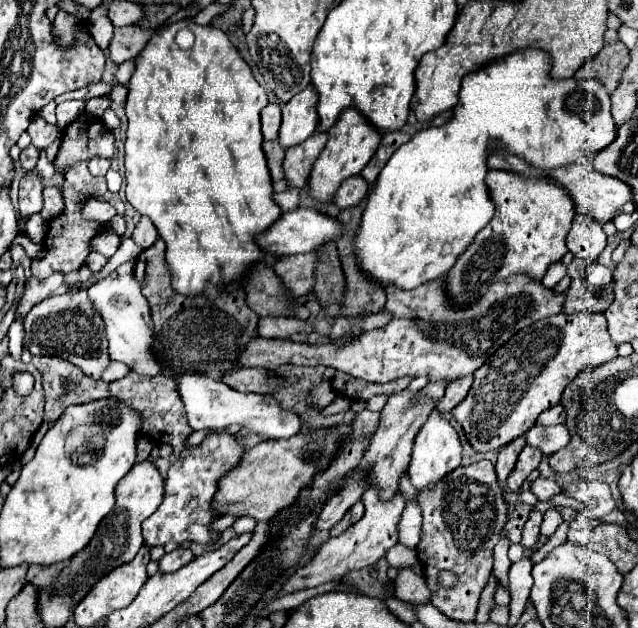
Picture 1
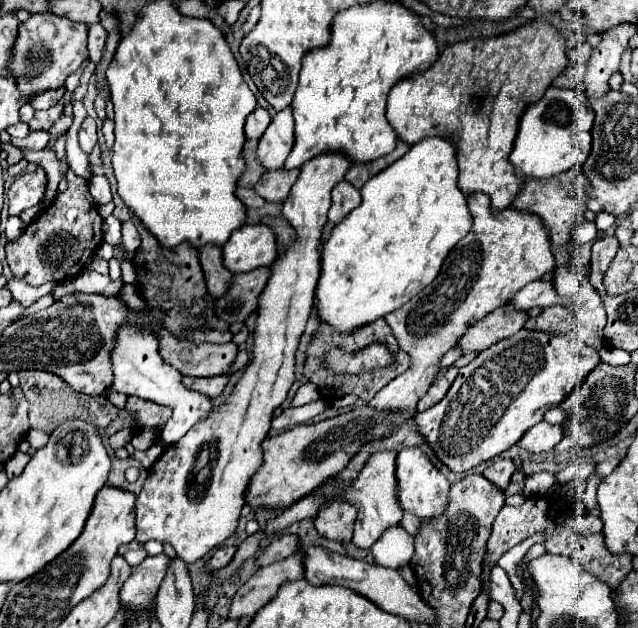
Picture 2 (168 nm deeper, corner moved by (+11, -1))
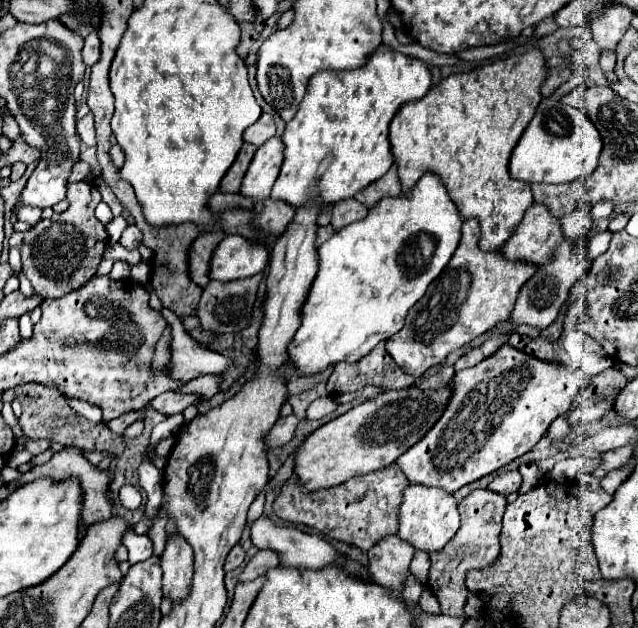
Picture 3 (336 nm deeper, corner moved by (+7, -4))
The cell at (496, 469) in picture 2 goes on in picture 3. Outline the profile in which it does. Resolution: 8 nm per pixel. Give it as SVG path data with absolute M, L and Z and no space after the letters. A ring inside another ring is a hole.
M509 470L509 472L503 472L503 474L495 476L493 482L489 484L489 490L507 496L511 492L517 492L519 486L521 486L521 474L517 470Z

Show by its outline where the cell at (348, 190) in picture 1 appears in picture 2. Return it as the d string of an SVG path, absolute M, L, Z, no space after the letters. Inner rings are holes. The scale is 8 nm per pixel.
M341 181L333 189L333 203L329 209L329 221L339 223L361 203L361 193L347 181Z

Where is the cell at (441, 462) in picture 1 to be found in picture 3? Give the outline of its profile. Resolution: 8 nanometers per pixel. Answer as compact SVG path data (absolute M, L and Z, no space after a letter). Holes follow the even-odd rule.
M407 484L403 490L403 502L399 506L399 536L413 544L417 550L435 552L441 550L453 534L459 530L459 510L453 494L435 488L435 486L423 486L423 484Z

